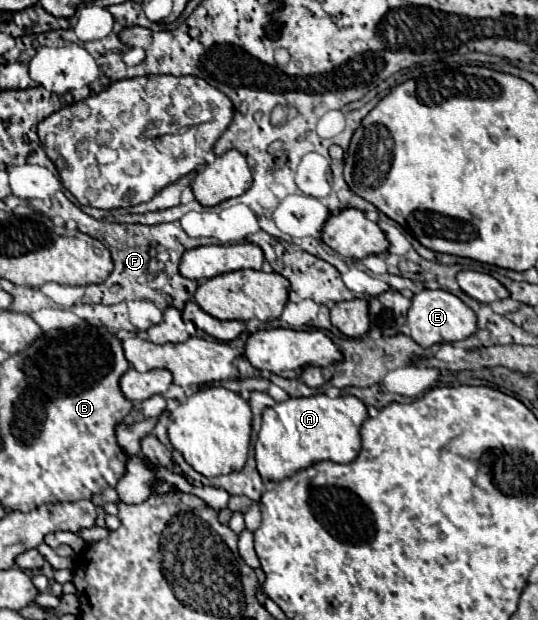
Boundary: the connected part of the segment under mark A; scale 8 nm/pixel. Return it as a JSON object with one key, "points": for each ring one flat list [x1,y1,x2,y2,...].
{"points":[[312,395,312,397,298,397,278,403,274,407,264,409,262,429,256,441,256,465,262,477,270,481,282,481,300,469,306,469,318,461,334,461,334,463,350,463,356,459,360,451,360,425,368,419,368,411,364,403,354,395,340,395,330,399,328,395]]}

